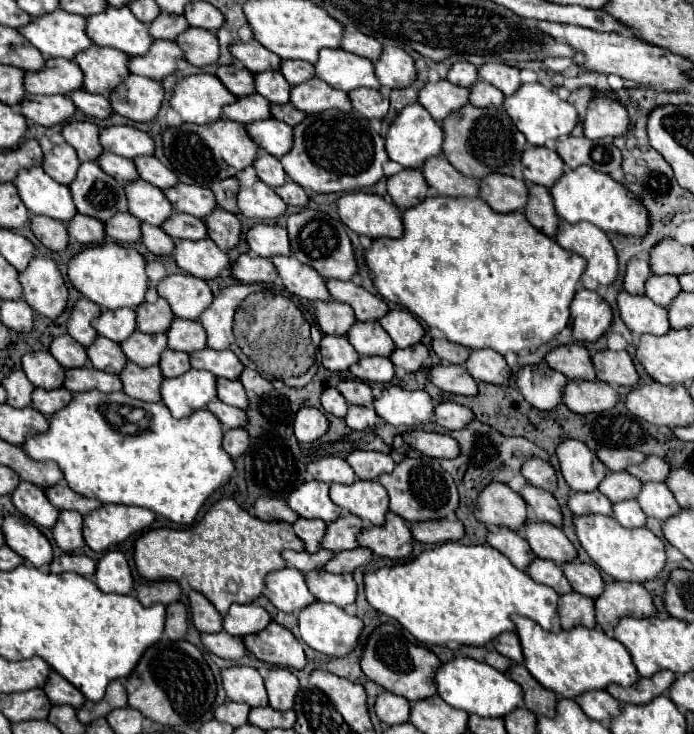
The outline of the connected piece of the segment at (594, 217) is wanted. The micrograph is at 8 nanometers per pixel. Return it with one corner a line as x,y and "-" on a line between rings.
581,166
565,172
551,188
549,188
555,204
555,212
565,222
581,222
587,220
601,228
603,232
617,232
625,236
643,236
649,228
649,214
639,204
639,200
629,194
619,182
615,182
609,174
601,174
589,166

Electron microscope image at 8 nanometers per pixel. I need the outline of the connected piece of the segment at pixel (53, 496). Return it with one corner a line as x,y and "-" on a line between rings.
65,482
55,484
53,488
47,488
47,490
45,490
45,496
49,498
49,502
51,502
55,508
59,508
59,510
61,510
61,508
65,508
65,510
77,510
77,512
81,512
83,516
101,506
97,500
85,498
85,496
73,492

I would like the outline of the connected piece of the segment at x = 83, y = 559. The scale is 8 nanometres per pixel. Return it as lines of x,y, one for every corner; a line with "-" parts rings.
61,554
61,556
57,556
57,558
51,560
49,570
51,570
53,574
77,572
77,574
81,574
81,576
93,578
95,562
93,562
89,556
85,556
85,554

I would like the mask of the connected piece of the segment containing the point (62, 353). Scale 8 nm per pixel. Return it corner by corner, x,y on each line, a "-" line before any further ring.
63,334
53,338
49,352
53,354
53,358
63,366
63,368
79,368
83,364
87,364
87,352
81,344
77,344
71,336

